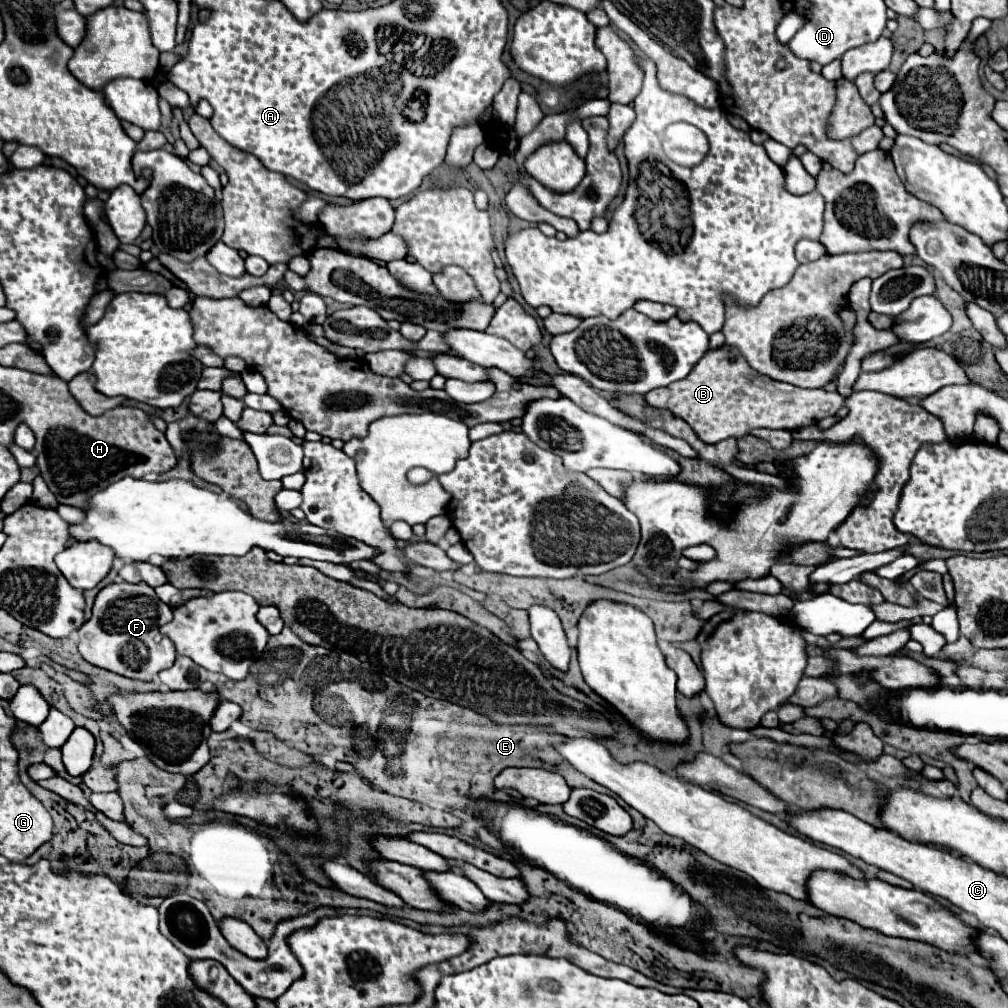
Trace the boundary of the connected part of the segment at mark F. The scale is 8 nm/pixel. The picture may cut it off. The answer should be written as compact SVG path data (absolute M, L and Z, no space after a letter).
M126 581L110 583L98 591L92 605L92 617L78 629L78 649L88 663L124 677L152 681L158 675L168 689L198 689L198 685L208 679L208 671L196 665L192 659L176 655L172 641L160 635L158 627L170 619L172 609L156 597L152 587Z

